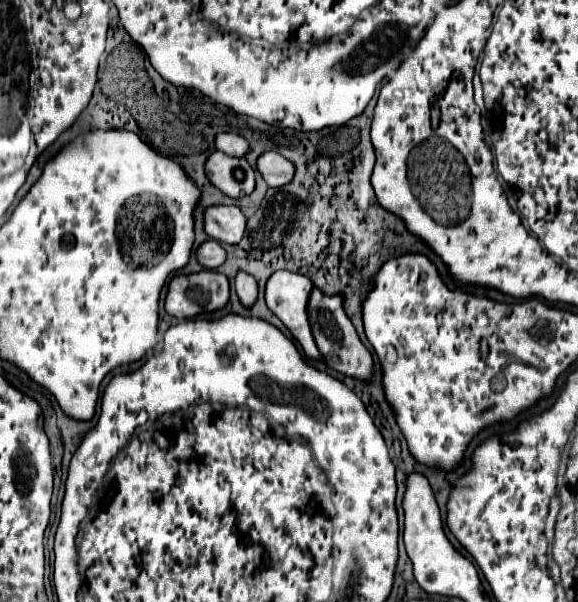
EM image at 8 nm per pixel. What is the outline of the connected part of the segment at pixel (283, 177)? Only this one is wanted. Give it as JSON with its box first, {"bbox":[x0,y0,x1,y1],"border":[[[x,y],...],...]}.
{"bbox":[257,151,295,187],"border":[[[275,151],[263,153],[257,161],[257,169],[261,171],[261,175],[269,183],[269,187],[283,187],[283,185],[291,183],[293,175],[295,175],[295,165]]]}

